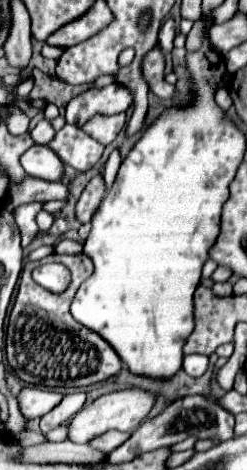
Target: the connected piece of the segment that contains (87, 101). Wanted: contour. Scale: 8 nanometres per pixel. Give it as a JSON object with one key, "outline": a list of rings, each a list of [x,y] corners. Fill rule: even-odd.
{"outline":[[[115,83],[103,89],[87,89],[69,101],[67,123],[81,127],[95,115],[115,115],[127,111],[129,105],[131,93],[127,93],[127,89],[119,89]]]}

